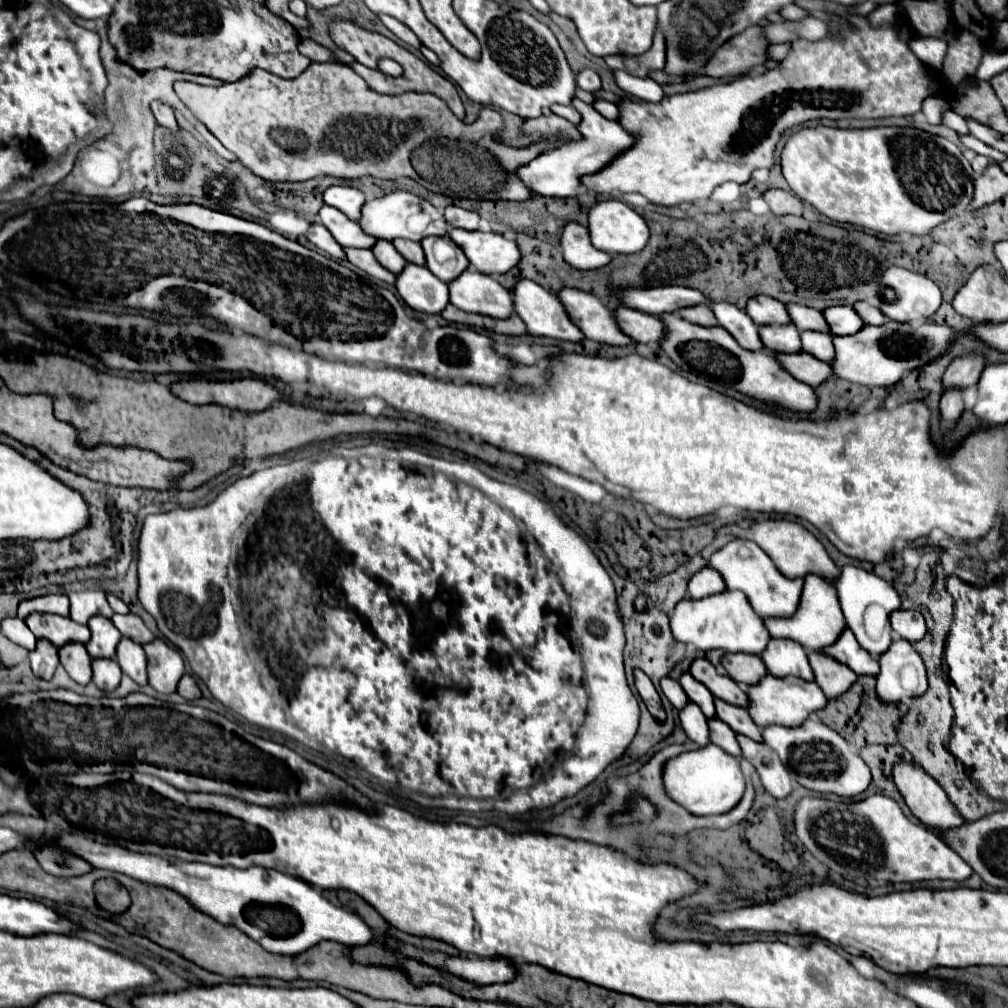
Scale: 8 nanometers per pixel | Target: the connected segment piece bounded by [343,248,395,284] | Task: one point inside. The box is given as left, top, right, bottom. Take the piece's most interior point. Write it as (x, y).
(363, 259)

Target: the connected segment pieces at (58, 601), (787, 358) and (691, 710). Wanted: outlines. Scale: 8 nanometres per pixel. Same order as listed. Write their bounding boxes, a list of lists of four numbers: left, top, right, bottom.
[[17,594,69,620],[775,352,833,386],[679,702,709,746]]

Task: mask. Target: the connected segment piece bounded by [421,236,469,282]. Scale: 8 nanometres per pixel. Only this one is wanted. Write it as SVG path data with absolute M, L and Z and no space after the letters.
M429 236L429 238L423 238L423 240L421 240L421 246L423 246L423 252L425 252L425 260L427 260L425 266L427 266L437 278L441 278L443 282L451 282L451 280L455 280L455 278L469 266L469 260L465 258L463 250L457 248L455 244L453 244L453 256L447 258L447 260L439 260L439 256L437 256L437 252L435 252L435 246L437 246L437 244L443 244L443 242L449 244L451 240Z

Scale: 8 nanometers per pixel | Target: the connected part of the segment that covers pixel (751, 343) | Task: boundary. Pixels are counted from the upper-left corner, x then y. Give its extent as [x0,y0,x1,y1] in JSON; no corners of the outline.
[711,302,761,350]

